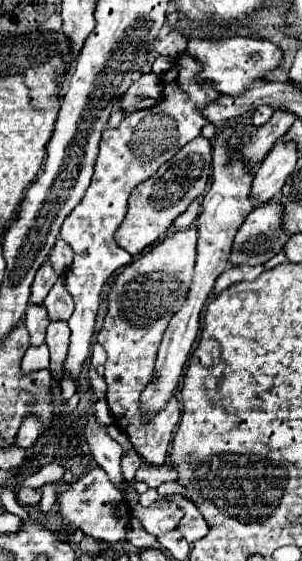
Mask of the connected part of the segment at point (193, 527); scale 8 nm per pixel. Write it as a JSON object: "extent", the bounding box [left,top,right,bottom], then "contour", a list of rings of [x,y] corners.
{"extent":[166,493,208,543],"contour":[[[180,493],[166,495],[166,499],[172,501],[172,503],[176,503],[178,509],[184,511],[184,517],[180,519],[180,523],[178,523],[178,527],[176,527],[176,529],[184,535],[184,539],[186,539],[188,543],[194,543],[196,539],[202,539],[202,537],[206,535],[206,531],[208,531],[208,525],[206,525],[206,521],[204,521],[204,517],[200,515],[200,511],[194,507],[194,503],[190,503],[190,501],[188,501],[184,495],[180,495]]]}

